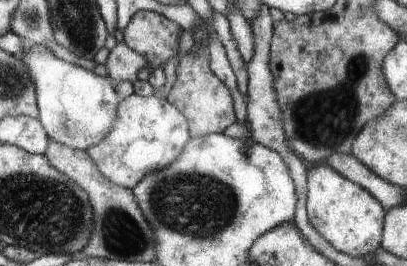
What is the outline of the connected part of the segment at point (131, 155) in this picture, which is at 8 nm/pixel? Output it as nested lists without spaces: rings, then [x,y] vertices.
[[[132,94],[118,106],[118,117],[108,137],[87,152],[112,183],[134,189],[152,171],[170,167],[182,155],[190,138],[189,120],[174,104],[158,94],[146,97]]]

